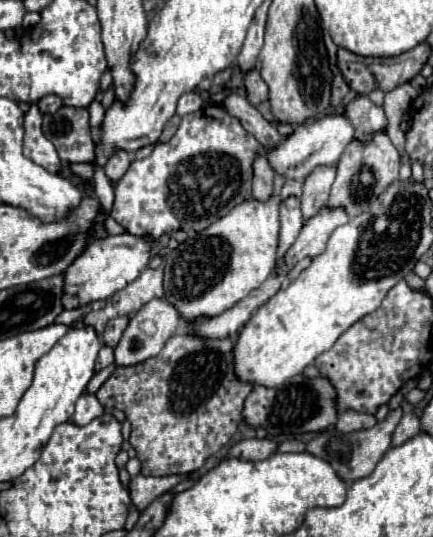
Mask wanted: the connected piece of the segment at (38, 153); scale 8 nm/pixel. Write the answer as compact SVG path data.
M32 103L24 115L24 131L24 157L42 165L50 173L58 173L62 163L54 145L42 135L42 113L36 103Z

